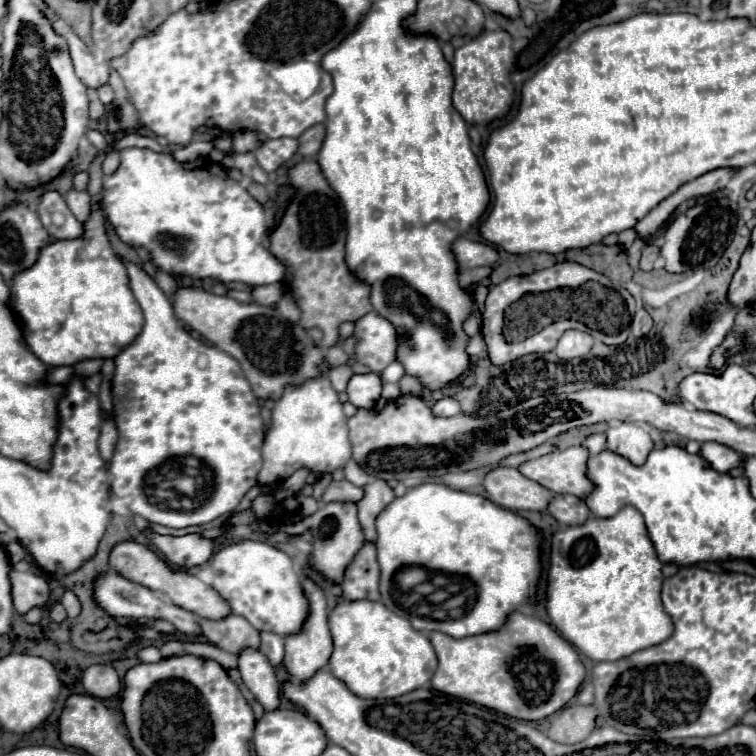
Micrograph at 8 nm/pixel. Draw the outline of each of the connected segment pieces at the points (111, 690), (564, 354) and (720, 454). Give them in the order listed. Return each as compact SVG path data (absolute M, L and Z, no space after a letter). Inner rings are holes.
M92 664L84 670L82 684L90 696L112 698L120 692L120 678L110 664Z
M568 330L564 332L564 336L558 340L558 346L556 346L556 354L562 358L562 360L572 360L572 358L578 358L578 356L584 356L590 352L594 340L592 336L588 336L586 332L580 332L580 330Z
M704 442L700 448L700 456L708 464L708 468L712 468L716 472L728 472L728 470L740 466L738 454L716 442Z

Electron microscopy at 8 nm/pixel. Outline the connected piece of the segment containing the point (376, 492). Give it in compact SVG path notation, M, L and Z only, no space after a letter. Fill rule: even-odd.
M374 480L364 486L364 496L362 496L362 500L356 502L356 506L358 506L358 518L360 518L360 526L362 526L366 540L370 540L370 542L376 540L374 518L394 498L396 498L394 490L390 488L390 484L386 480Z

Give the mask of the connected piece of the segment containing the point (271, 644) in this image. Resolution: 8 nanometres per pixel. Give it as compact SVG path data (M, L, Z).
M260 632L260 650L272 666L278 666L284 658L284 638L274 632Z

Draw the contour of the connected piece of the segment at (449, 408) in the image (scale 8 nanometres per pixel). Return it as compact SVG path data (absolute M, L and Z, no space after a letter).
M444 396L442 400L434 402L432 412L438 416L454 416L460 412L460 402L454 396Z

